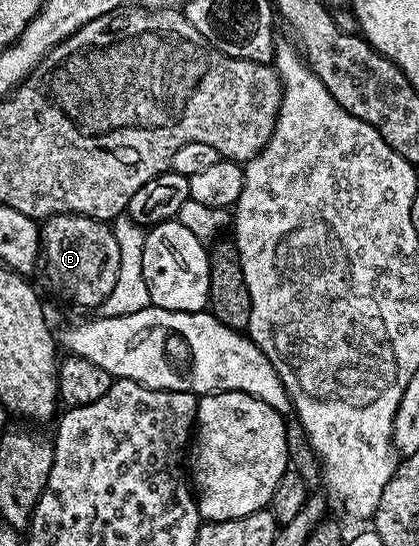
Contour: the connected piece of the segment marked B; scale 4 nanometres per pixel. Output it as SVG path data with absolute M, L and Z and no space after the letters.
M55 214L41 226L41 271L51 290L79 306L102 307L117 284L121 248L114 229L106 222L80 214Z

